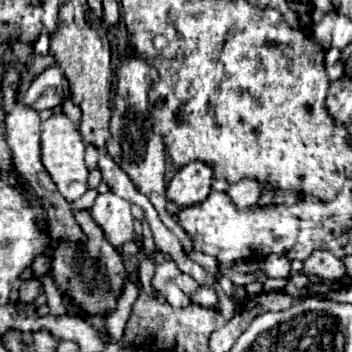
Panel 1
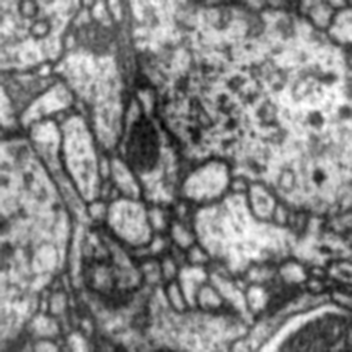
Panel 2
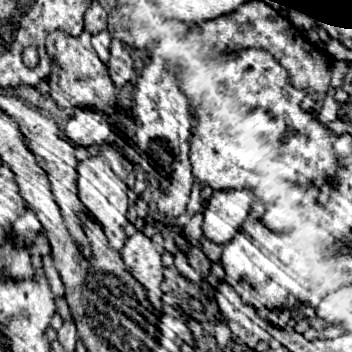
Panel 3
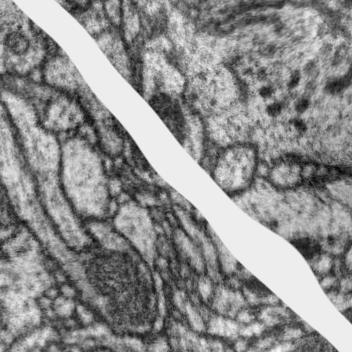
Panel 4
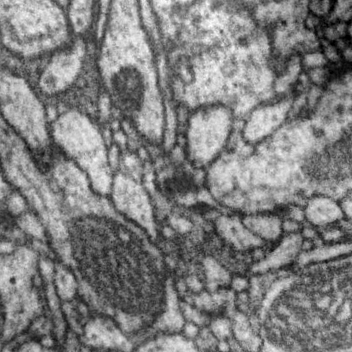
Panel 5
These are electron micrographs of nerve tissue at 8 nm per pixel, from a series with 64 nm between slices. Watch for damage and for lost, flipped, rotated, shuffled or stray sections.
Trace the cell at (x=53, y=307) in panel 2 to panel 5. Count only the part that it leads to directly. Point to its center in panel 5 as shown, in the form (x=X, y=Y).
(x=64, y=280)

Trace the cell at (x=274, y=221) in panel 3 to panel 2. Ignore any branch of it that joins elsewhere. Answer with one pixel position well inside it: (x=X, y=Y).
(x=262, y=203)

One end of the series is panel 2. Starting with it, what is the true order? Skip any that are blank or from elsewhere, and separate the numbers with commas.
2, 1, 4, 3, 5

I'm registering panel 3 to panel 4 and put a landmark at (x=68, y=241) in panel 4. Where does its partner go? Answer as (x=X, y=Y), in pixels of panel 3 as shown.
(x=78, y=255)

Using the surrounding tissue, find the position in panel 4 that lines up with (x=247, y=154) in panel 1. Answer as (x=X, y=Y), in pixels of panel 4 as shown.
(x=279, y=143)

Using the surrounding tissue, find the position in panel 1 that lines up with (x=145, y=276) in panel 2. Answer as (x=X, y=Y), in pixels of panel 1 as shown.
(x=125, y=268)

